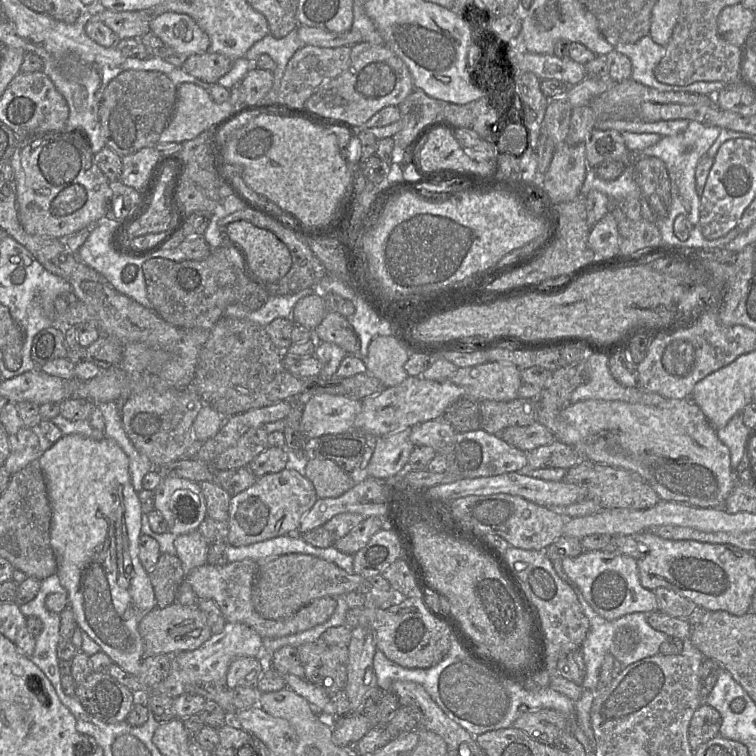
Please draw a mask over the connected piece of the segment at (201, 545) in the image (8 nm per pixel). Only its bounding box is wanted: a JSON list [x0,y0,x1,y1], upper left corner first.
[175,530,207,574]

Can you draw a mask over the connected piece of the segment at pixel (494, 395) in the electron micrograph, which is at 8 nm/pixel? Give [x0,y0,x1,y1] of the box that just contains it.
[448,361,522,401]

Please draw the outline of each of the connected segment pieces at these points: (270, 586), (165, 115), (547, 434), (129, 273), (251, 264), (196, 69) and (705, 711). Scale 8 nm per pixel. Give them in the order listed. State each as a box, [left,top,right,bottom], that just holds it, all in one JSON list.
[[252,554,371,619],[98,70,178,157],[495,421,555,452],[77,221,187,309],[227,220,292,283],[181,51,234,84],[688,703,721,752]]

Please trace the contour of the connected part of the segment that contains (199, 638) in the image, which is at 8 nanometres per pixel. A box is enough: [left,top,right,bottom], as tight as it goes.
[138,602,212,657]

